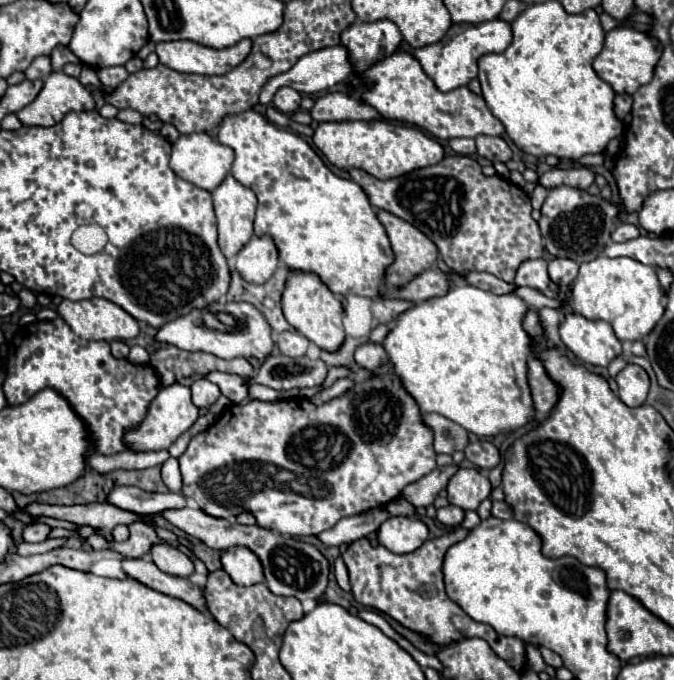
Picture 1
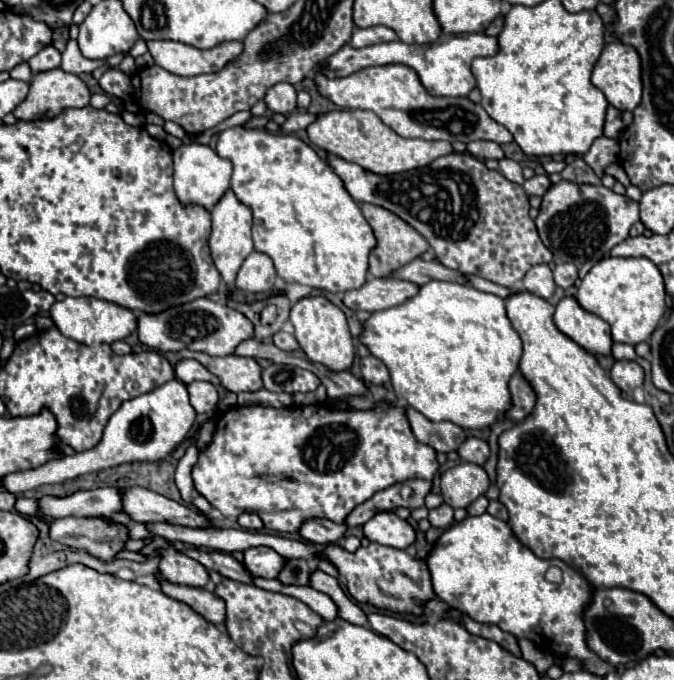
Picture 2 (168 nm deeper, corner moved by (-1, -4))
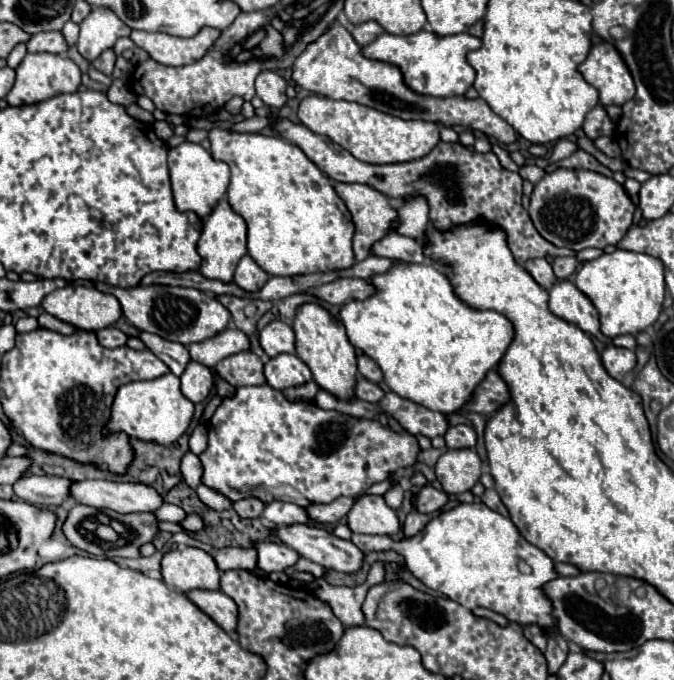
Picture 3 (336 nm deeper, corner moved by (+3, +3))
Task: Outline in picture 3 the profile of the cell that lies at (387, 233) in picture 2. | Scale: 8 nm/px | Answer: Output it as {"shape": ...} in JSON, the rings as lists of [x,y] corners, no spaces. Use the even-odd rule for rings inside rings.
{"shape":[[[334,182],[334,190],[344,200],[348,212],[352,214],[352,222],[354,222],[354,228],[356,228],[354,238],[352,238],[354,256],[356,256],[356,260],[364,260],[366,256],[370,256],[370,246],[374,242],[378,242],[382,236],[386,236],[396,226],[396,210],[392,208],[390,200],[384,194],[380,194],[378,190],[374,190],[366,184]]]}

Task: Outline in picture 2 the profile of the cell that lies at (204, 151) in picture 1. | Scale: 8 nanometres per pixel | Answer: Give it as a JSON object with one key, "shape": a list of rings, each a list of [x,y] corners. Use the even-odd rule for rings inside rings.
{"shape":[[[194,141],[184,143],[173,151],[173,188],[184,205],[198,203],[210,211],[214,203],[230,189],[230,175],[232,175],[232,163],[228,159],[222,159],[208,145]]]}

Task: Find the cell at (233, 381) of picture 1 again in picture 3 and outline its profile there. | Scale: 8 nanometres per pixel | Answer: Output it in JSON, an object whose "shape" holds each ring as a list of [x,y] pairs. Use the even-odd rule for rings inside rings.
{"shape":[[[140,332],[138,338],[146,344],[146,348],[156,354],[168,368],[172,374],[180,376],[186,368],[186,364],[190,362],[190,354],[188,354],[188,348],[178,344],[178,342],[170,342],[170,340],[164,340],[162,336],[158,334],[150,334],[150,332]]]}

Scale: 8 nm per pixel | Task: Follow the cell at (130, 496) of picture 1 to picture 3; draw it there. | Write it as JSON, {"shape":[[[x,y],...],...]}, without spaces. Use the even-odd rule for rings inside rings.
{"shape":[[[22,476],[14,482],[14,494],[20,500],[38,506],[58,506],[62,504],[70,492],[70,480],[56,478],[56,476]]]}

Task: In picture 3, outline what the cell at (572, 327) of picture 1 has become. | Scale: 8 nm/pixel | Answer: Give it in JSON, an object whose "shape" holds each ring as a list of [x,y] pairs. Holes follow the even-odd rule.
{"shape":[[[558,280],[550,290],[550,310],[558,318],[576,324],[602,342],[608,342],[608,338],[604,338],[600,332],[600,318],[594,304],[570,280]]]}

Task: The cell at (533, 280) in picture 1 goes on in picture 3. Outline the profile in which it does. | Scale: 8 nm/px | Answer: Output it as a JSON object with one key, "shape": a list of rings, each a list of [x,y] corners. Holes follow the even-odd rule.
{"shape":[[[534,258],[534,260],[528,260],[524,264],[524,268],[532,274],[532,278],[544,288],[544,290],[550,290],[554,284],[556,284],[556,276],[552,272],[552,266],[546,258]]]}

